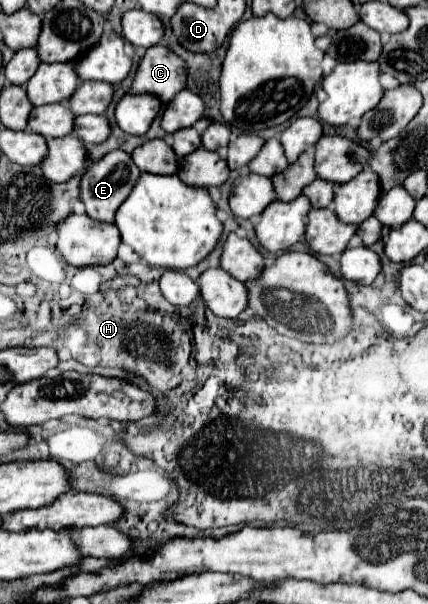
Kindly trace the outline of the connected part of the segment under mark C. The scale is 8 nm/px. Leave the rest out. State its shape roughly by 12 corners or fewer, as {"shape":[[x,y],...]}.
{"shape":[[150,47],[132,93],[168,103],[186,89],[186,63],[168,47]]}

